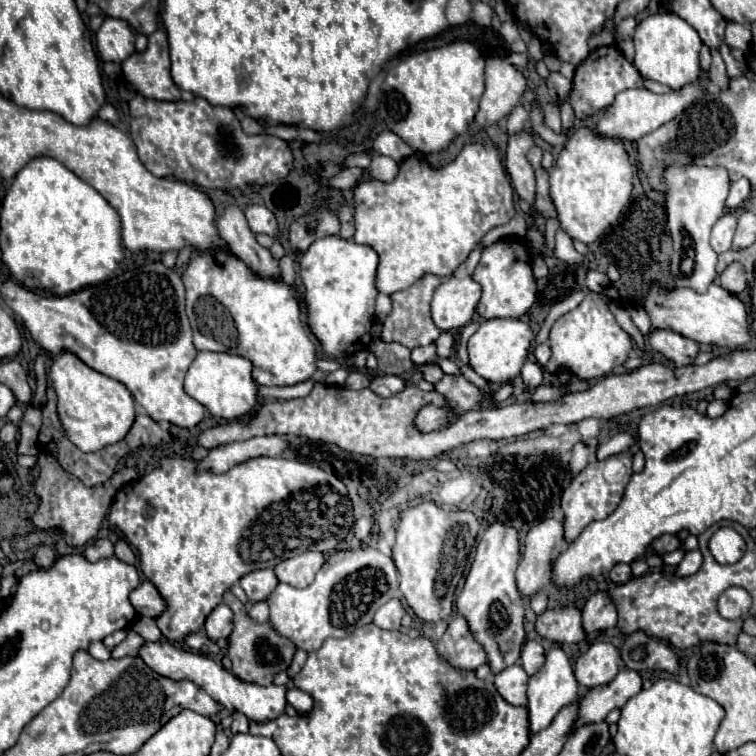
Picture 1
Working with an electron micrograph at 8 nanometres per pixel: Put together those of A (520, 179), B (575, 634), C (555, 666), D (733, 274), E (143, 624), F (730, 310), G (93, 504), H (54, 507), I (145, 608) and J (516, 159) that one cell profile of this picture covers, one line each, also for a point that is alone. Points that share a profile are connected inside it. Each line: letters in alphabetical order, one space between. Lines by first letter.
A J
B
C
D
E
F
G H
I

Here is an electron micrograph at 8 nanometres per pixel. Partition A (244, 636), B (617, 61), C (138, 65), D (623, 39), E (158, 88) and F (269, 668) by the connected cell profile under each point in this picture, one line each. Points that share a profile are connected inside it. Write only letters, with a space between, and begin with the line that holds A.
A F
B
C E
D

